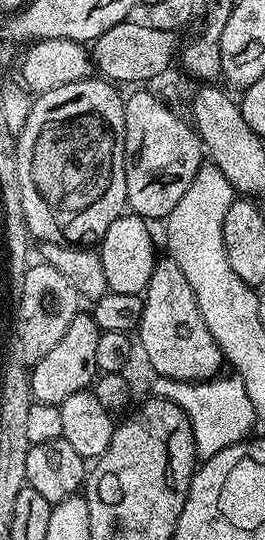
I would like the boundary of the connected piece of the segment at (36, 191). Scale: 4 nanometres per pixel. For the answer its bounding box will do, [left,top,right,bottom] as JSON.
[16,76,126,248]

